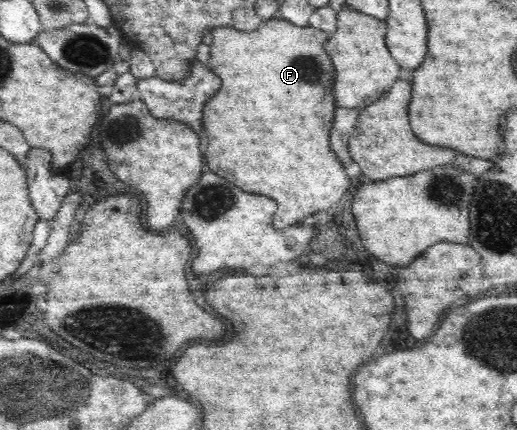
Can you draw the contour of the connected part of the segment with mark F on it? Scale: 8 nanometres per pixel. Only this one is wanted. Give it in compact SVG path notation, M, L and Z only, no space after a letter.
M269 19L255 30L237 30L231 26L217 26L211 30L208 67L223 80L221 90L205 104L203 128L207 134L205 160L211 170L231 184L263 194L277 204L273 226L277 230L300 223L305 216L315 215L337 204L347 192L351 178L345 174L343 164L333 154L329 136L335 114L335 68L323 50L330 34L313 26L297 26L288 20Z

